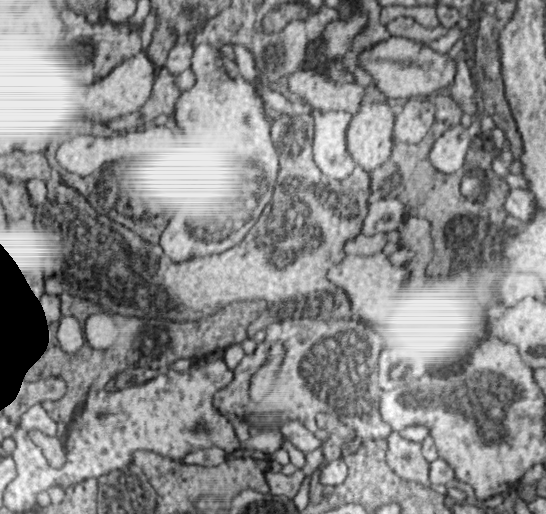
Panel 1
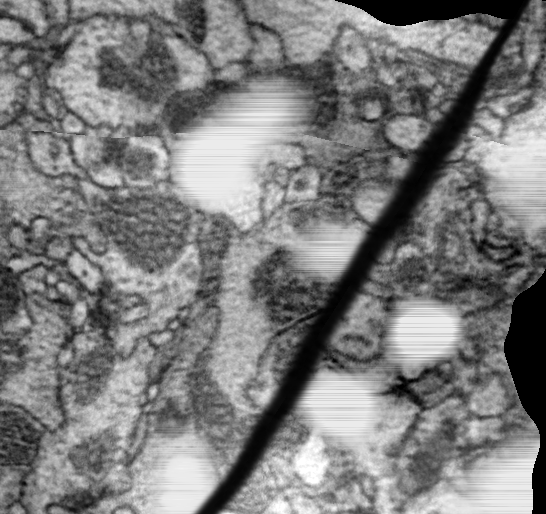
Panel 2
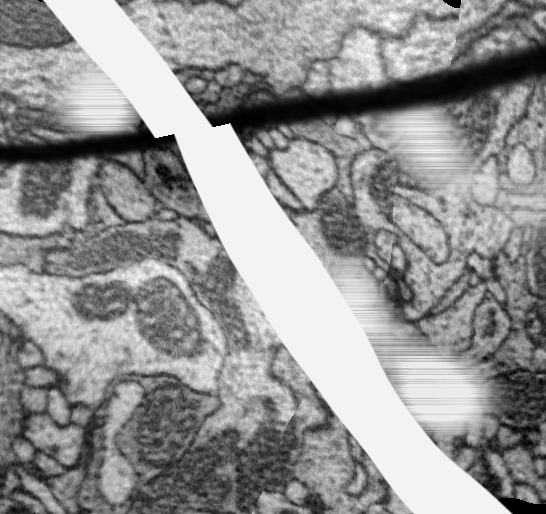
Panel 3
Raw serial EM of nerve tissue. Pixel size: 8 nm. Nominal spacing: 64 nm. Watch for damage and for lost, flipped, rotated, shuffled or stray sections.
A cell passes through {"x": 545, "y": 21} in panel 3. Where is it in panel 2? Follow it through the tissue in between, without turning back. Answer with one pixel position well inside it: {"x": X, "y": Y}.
{"x": 55, "y": 0}

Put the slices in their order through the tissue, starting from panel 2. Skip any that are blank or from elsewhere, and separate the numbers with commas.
2, 1, 3

